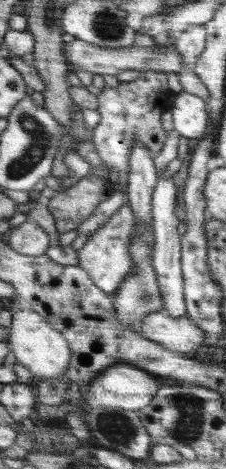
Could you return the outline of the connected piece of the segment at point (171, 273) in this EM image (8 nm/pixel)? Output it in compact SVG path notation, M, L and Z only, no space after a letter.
M159 177L154 188L152 208L155 245L153 253L153 269L157 275L157 285L163 301L163 310L171 317L186 315L186 301L184 298L184 279L181 267L181 241L177 230L179 220L175 214L175 203L177 203L177 187L171 177Z

